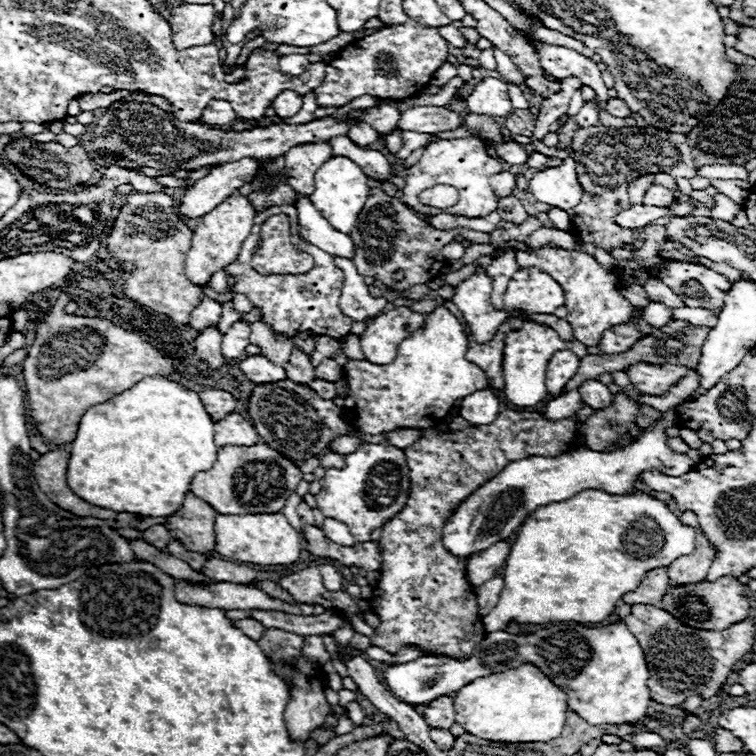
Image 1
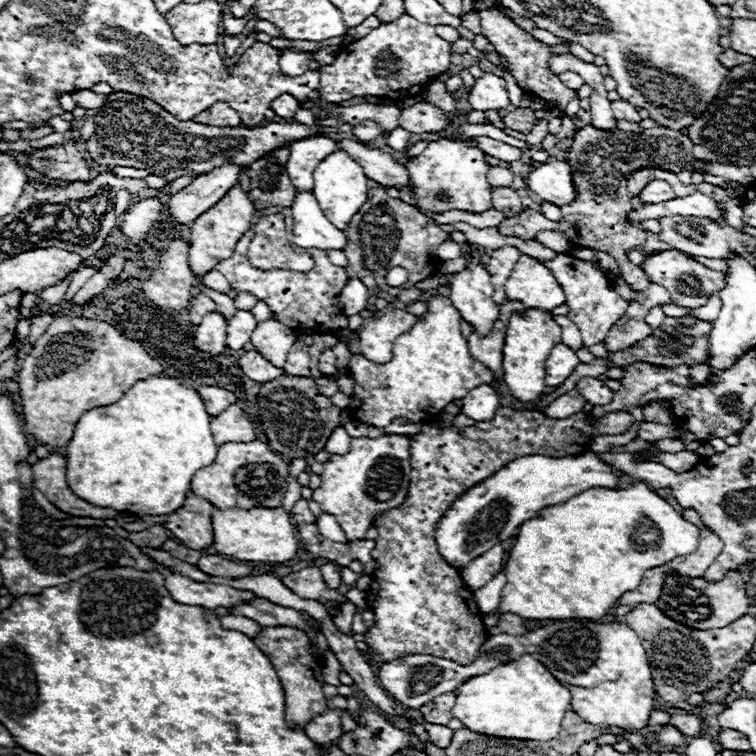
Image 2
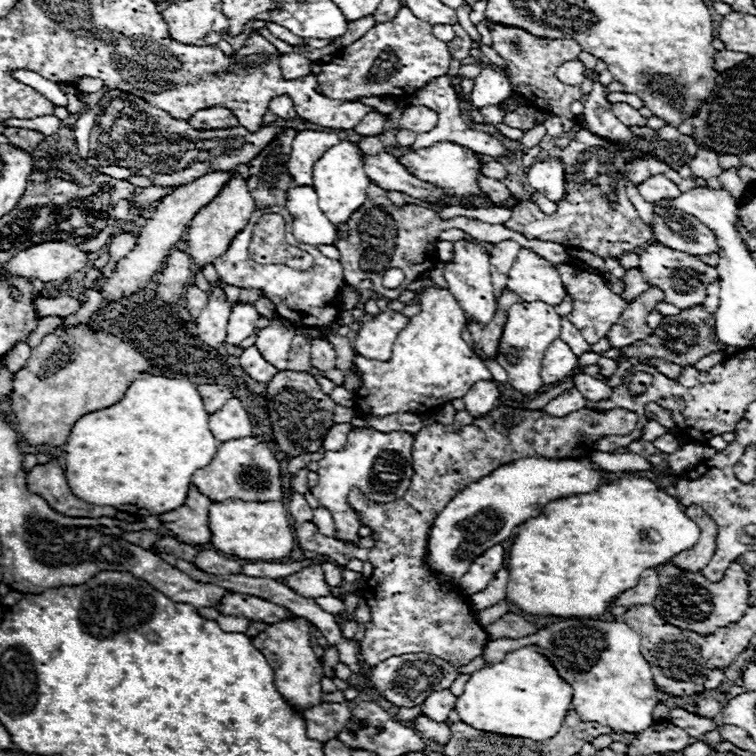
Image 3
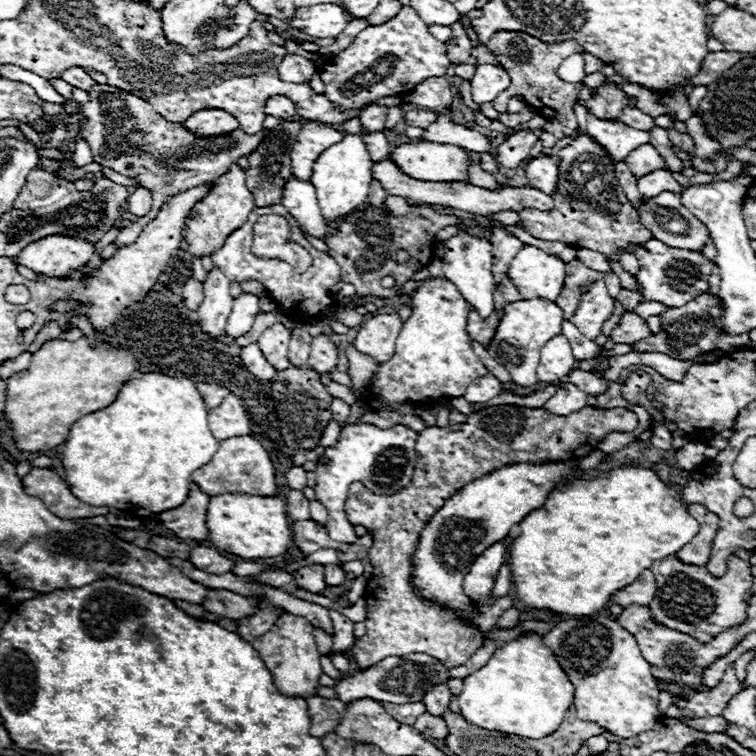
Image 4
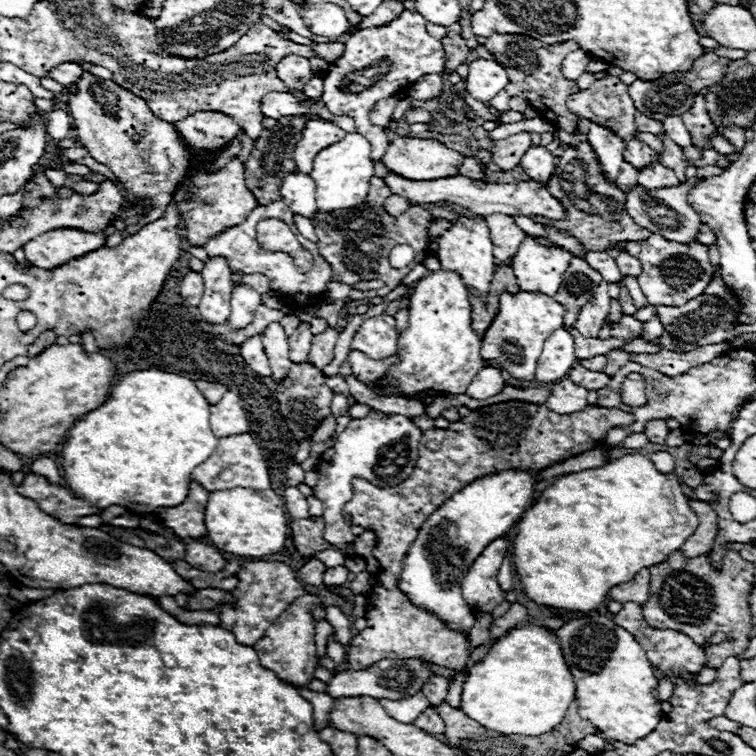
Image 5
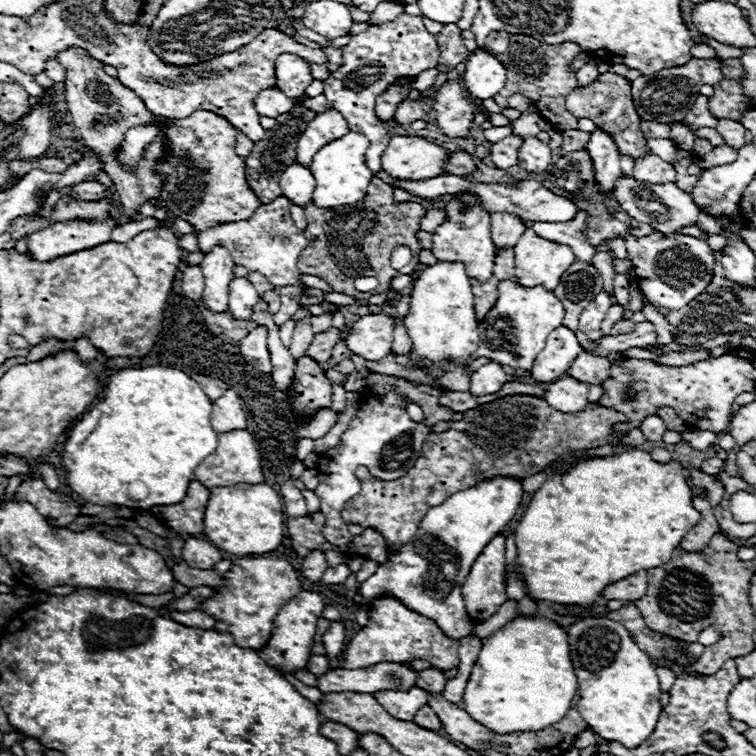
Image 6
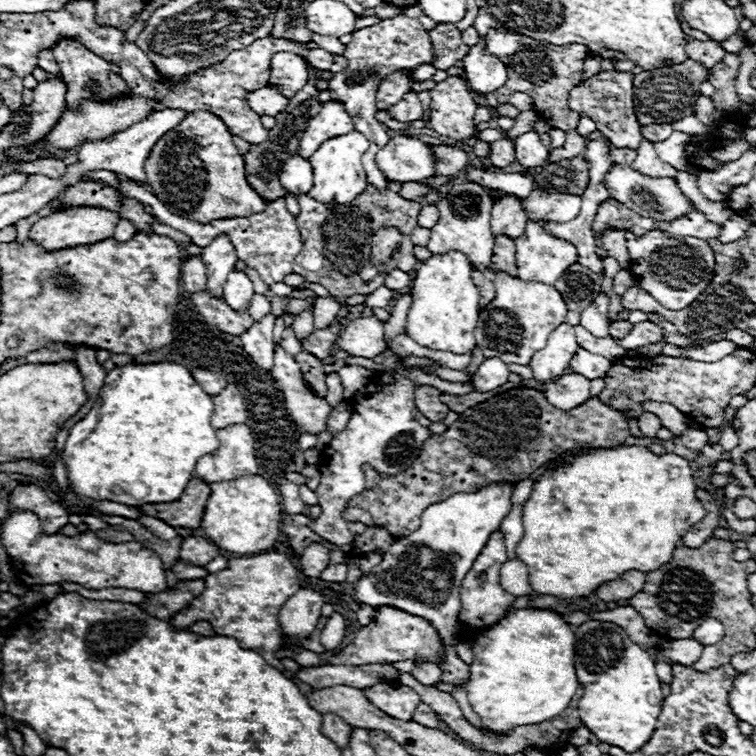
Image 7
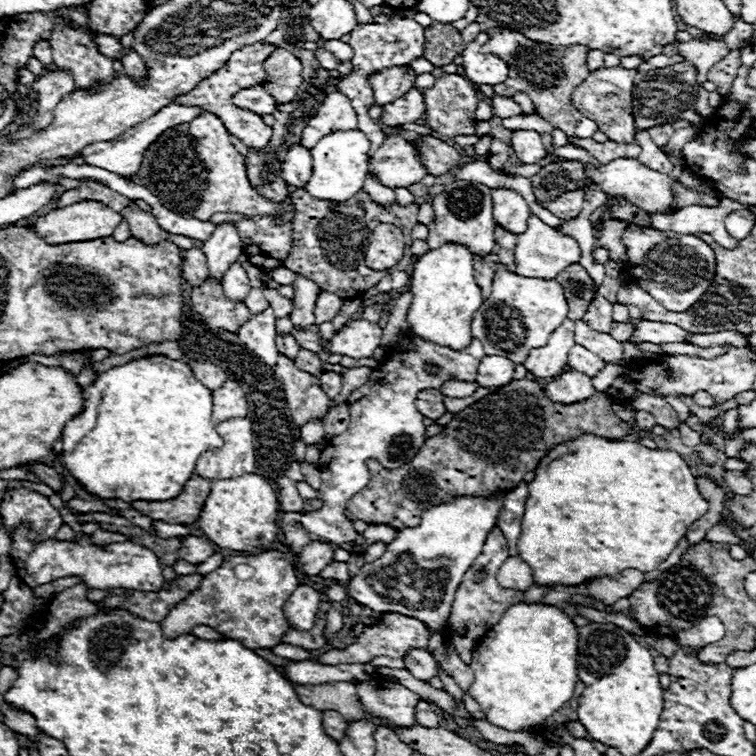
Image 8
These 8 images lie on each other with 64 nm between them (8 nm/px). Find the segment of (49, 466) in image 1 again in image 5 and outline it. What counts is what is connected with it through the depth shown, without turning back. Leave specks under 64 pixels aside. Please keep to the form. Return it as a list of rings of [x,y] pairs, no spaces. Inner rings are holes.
[[[26,474],[24,482],[18,486],[18,492],[26,498],[32,498],[42,512],[48,512],[62,524],[74,524],[80,516],[100,512],[100,508],[94,508],[86,500],[74,498],[66,488],[54,486],[36,474]]]

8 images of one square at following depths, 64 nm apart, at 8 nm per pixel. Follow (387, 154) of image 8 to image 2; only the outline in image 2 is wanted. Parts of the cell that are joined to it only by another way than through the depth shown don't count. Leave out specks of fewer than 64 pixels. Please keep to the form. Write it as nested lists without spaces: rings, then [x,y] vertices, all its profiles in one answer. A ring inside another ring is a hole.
[[[436,140],[430,142],[428,148],[414,158],[408,158],[406,168],[416,186],[412,198],[416,206],[428,212],[444,212],[444,210],[468,210],[482,212],[492,208],[492,192],[486,180],[486,172],[490,164],[484,160],[484,152],[480,152],[474,144],[456,142],[456,140]],[[438,194],[446,194],[446,200],[440,200]]]

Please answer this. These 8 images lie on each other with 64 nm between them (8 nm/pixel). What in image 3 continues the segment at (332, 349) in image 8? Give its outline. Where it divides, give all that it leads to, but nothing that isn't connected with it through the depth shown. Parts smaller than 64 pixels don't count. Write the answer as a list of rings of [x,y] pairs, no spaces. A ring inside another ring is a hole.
[[[390,310],[390,314],[382,312],[362,324],[356,340],[354,350],[370,360],[388,360],[392,356],[392,346],[398,332],[408,324],[408,318],[400,312]]]

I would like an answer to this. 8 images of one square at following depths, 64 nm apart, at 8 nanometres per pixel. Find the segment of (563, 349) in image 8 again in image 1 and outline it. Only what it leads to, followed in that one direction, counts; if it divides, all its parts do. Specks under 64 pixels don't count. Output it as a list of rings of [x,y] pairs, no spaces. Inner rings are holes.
[[[558,350],[550,360],[546,368],[546,388],[548,394],[560,396],[564,384],[576,374],[580,358],[572,350]]]

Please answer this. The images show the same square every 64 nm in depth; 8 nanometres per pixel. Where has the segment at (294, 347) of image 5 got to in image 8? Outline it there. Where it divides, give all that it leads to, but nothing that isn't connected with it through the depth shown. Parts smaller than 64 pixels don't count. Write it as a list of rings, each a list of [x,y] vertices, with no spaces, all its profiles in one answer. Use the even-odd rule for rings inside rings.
[[[296,274],[294,282],[294,298],[292,298],[292,324],[298,328],[308,328],[310,324],[314,324],[314,304],[316,304],[316,296],[320,294],[320,286],[316,282],[312,282],[306,276]]]

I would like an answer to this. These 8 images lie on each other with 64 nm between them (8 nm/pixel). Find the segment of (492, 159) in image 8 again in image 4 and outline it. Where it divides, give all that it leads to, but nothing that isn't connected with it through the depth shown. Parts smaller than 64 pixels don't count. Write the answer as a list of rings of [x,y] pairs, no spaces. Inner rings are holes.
[[[522,130],[514,136],[510,136],[506,142],[496,146],[494,158],[502,168],[516,168],[520,166],[526,156],[530,154],[534,142],[540,138],[540,130]]]

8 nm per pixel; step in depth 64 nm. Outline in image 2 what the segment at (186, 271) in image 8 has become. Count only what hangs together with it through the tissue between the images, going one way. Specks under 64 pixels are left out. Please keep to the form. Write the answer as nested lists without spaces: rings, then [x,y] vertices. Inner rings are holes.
[[[196,292],[194,296],[192,296],[192,300],[190,300],[190,322],[192,324],[200,324],[200,320],[202,320],[202,316],[206,314],[206,312],[212,312],[216,308],[216,304],[206,296],[206,294],[202,294],[202,292]]]

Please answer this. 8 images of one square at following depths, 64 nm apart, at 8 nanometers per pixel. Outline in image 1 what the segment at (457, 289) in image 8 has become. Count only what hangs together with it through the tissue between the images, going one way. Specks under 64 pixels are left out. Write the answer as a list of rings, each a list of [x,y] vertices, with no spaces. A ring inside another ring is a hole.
[[[444,304],[436,306],[434,312],[426,314],[424,326],[400,342],[398,356],[394,362],[378,366],[370,364],[368,360],[348,360],[344,364],[344,378],[350,384],[350,392],[344,402],[344,414],[348,416],[348,422],[366,434],[380,434],[396,428],[432,428],[440,422],[440,418],[444,418],[450,412],[456,400],[488,384],[486,372],[470,360],[466,360],[466,350],[468,336],[464,334],[458,318]]]

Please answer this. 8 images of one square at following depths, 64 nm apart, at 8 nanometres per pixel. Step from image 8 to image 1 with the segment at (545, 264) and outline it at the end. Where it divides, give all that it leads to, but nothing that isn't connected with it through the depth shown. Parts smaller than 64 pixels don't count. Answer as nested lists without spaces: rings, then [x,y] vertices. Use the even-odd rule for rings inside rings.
[[[520,268],[506,286],[504,308],[522,308],[526,314],[554,314],[558,306],[564,306],[564,292],[552,276],[540,268]]]

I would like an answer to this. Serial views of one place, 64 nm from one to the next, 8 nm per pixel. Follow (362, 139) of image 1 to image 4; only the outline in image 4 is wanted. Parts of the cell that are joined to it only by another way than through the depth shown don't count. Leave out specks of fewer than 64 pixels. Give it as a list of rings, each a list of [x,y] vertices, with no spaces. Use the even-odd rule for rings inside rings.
[[[372,104],[372,106],[368,106],[368,108],[362,112],[360,122],[362,122],[362,126],[366,126],[366,128],[372,130],[372,132],[380,132],[380,130],[384,130],[386,114],[388,114],[388,108],[386,108],[386,106],[376,106],[376,104]]]

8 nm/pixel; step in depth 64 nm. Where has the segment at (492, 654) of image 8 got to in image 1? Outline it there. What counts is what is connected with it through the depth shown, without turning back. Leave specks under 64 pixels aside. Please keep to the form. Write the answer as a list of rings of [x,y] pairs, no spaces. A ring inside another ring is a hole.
[[[520,664],[514,670],[504,670],[492,676],[476,678],[464,688],[456,692],[454,698],[454,710],[456,710],[456,722],[474,736],[496,740],[496,742],[548,742],[560,736],[564,718],[568,712],[568,694],[556,688],[556,684],[542,674],[540,668],[534,664]]]

